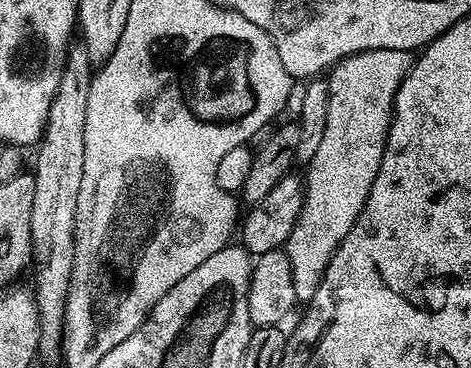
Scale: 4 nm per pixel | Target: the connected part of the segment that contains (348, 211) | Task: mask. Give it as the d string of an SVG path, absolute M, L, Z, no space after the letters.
M373 49L345 57L329 70L326 84L328 123L324 123L324 135L320 139L320 147L316 147L316 155L309 165L305 166L302 210L296 219L296 227L292 227L292 235L288 235L284 246L288 263L292 263L292 288L296 291L298 303L308 303L312 295L316 295L336 247L340 247L344 235L352 231L360 211L364 211L368 191L372 191L372 183L380 171L386 146L386 132L390 129L390 120L394 117L396 91L410 74L411 64L411 50Z

